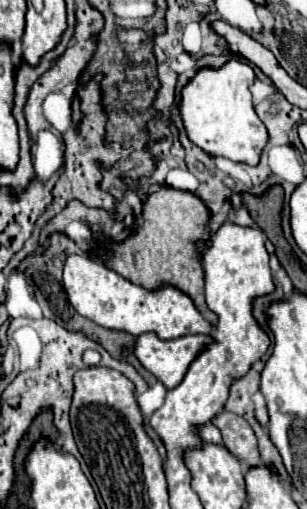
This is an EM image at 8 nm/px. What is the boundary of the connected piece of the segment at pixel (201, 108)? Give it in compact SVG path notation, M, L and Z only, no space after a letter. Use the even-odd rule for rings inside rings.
M230 59L218 69L198 69L196 75L184 85L182 99L178 105L188 139L210 155L256 165L260 159L260 151L268 139L268 133L252 105L252 95L248 89L252 81L252 67L240 59Z

